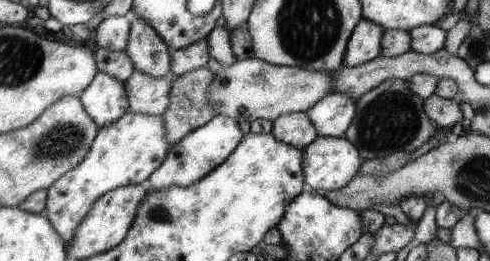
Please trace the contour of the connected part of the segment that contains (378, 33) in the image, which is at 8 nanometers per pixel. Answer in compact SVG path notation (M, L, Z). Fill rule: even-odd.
M362 19L349 38L344 55L345 66L360 66L371 62L381 53L381 42L384 37L384 27L368 19Z

